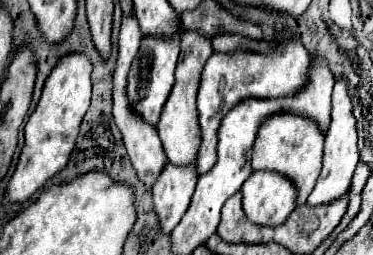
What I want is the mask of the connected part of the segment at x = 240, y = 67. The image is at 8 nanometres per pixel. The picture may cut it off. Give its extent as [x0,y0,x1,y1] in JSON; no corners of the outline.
[195,30,309,174]

